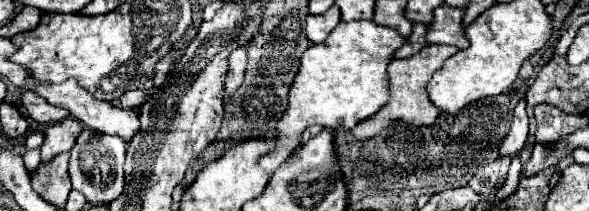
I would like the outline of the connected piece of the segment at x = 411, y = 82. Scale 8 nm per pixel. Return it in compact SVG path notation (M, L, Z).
M427 45L421 53L415 53L413 57L407 59L393 59L389 65L389 91L391 91L391 99L389 103L373 117L365 119L361 123L361 129L365 133L365 137L373 137L377 135L381 129L391 127L397 121L409 123L409 125L433 125L433 121L441 115L441 111L431 103L429 95L427 95L427 83L431 81L433 73L437 69L443 67L443 63L455 55L459 49L453 45Z

